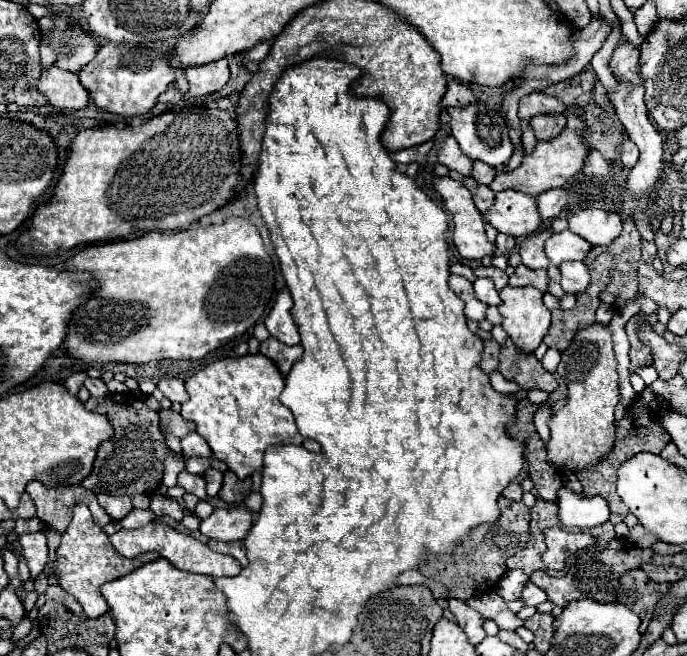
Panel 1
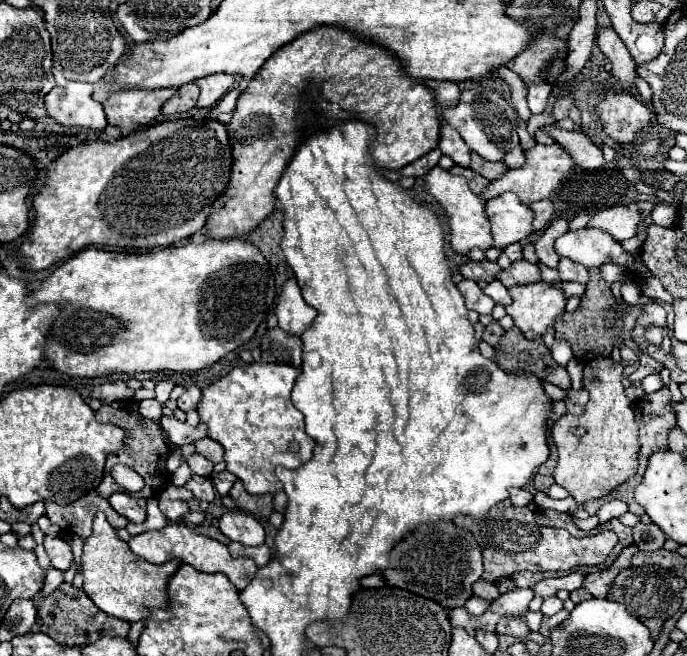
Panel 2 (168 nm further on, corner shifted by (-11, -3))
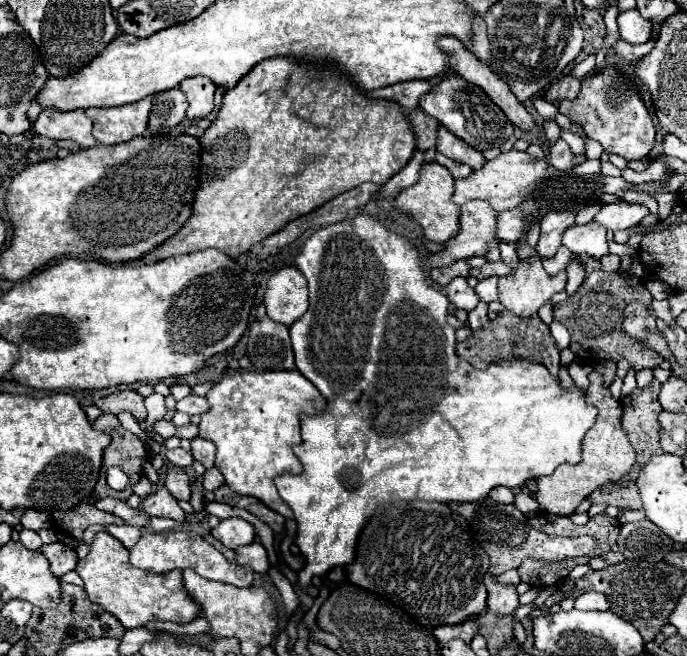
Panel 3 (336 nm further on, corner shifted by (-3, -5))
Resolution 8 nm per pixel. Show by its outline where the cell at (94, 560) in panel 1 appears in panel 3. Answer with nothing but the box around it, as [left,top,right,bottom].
[76,531,200,629]

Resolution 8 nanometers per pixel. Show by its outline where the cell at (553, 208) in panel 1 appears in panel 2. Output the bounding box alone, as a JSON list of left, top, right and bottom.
[530,199,554,231]

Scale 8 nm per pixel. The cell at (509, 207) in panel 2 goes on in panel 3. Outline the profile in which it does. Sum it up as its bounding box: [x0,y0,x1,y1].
[424,199,496,267]

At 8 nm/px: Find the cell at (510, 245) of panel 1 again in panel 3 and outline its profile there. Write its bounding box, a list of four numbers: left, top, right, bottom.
[500,243,518,267]

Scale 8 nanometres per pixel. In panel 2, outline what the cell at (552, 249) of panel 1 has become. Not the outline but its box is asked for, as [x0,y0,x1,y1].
[554,227,650,277]

